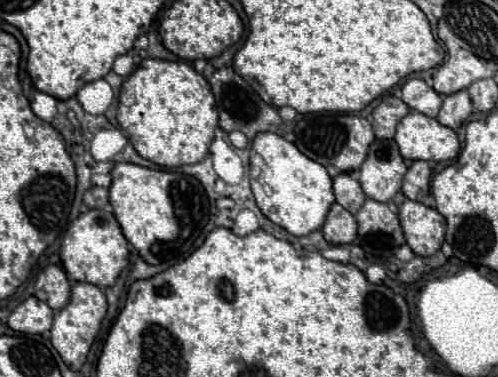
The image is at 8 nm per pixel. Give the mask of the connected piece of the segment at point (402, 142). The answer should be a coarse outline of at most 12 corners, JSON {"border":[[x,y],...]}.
{"border":[[419,111],[399,121],[403,159],[453,161],[453,129]]}

